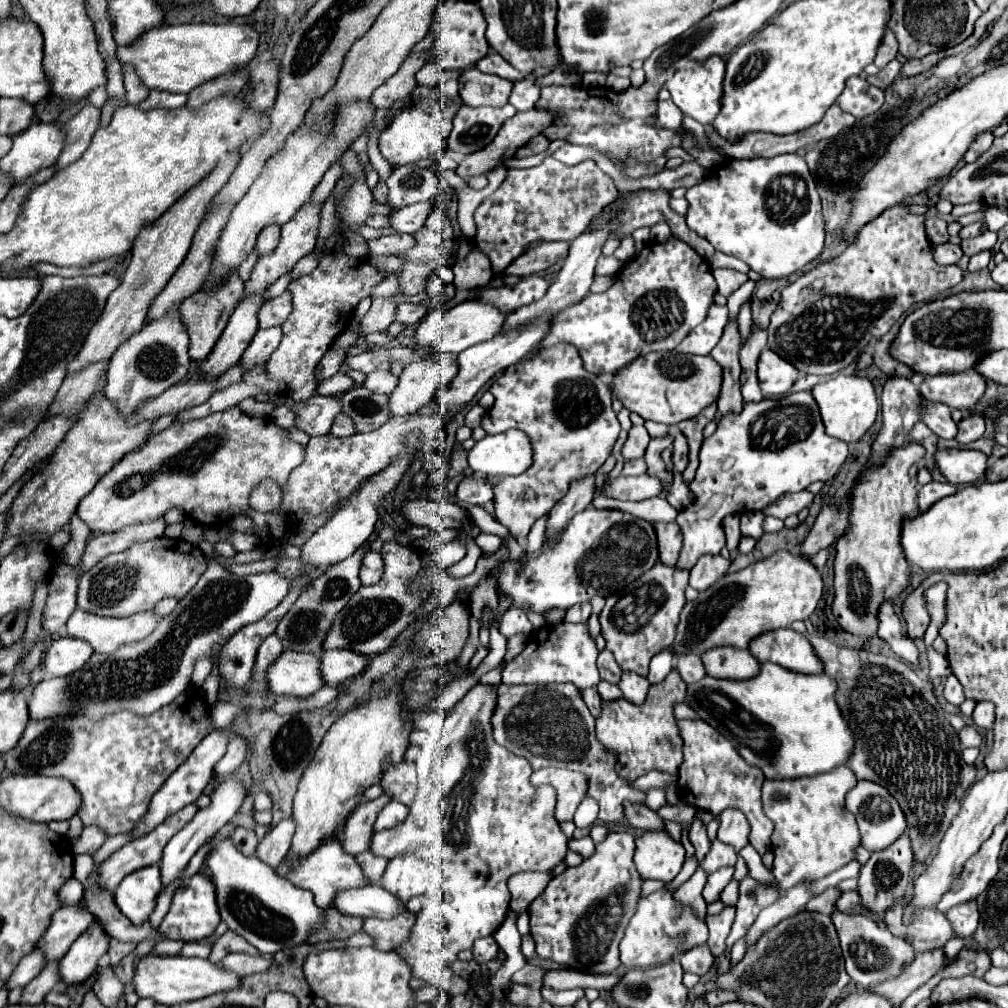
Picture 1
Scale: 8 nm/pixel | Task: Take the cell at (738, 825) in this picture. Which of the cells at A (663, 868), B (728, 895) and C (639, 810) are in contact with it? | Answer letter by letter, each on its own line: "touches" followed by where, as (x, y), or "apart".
A: apart
B: apart
C: apart

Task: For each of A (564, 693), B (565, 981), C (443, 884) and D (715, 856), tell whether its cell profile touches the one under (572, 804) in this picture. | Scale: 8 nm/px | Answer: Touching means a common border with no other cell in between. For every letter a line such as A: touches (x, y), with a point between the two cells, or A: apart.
A: touches (570, 770)
B: apart
C: touches (555, 792)
D: apart

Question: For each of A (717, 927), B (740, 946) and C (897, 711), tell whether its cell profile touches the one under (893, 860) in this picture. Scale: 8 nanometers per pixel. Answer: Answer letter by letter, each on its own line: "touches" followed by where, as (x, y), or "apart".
A: apart
B: apart
C: touches (911, 849)

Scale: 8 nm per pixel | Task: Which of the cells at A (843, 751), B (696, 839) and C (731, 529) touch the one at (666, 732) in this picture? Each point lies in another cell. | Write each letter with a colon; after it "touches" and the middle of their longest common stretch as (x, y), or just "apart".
A: touches (685, 692)
B: apart
C: apart

